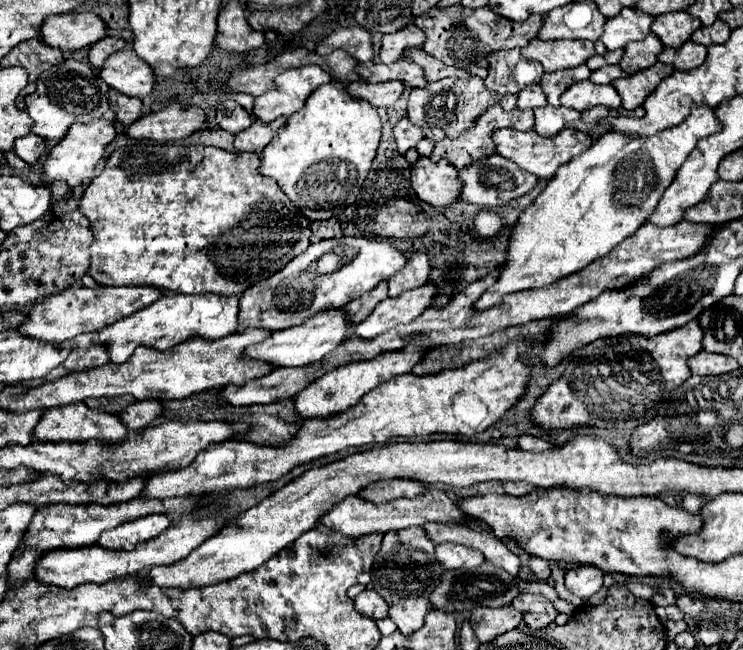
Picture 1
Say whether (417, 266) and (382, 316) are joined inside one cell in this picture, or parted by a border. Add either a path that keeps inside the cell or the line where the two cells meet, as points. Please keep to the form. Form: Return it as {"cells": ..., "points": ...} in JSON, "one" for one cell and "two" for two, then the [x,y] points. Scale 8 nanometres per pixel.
{"cells":"two","points":[[389,297],[395,298],[401,296],[404,292],[420,288],[420,286],[424,286],[424,284],[427,284],[431,280]]}

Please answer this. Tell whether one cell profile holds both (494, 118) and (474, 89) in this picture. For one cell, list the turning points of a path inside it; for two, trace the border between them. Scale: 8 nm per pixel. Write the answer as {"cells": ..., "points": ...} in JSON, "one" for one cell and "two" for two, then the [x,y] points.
{"cells":"two","points":[[476,126],[478,118],[483,116],[484,112],[488,111],[488,108],[494,107],[496,104],[499,104],[504,110],[512,110]]}

